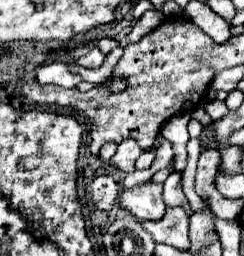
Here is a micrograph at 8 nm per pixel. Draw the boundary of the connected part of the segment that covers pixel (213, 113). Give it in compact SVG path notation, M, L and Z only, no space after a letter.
M212 100L212 102L204 102L202 104L202 108L206 110L206 114L216 122L216 120L222 120L224 116L226 116L226 112L228 112L228 108L226 108L226 104L224 102L220 102L220 100Z

